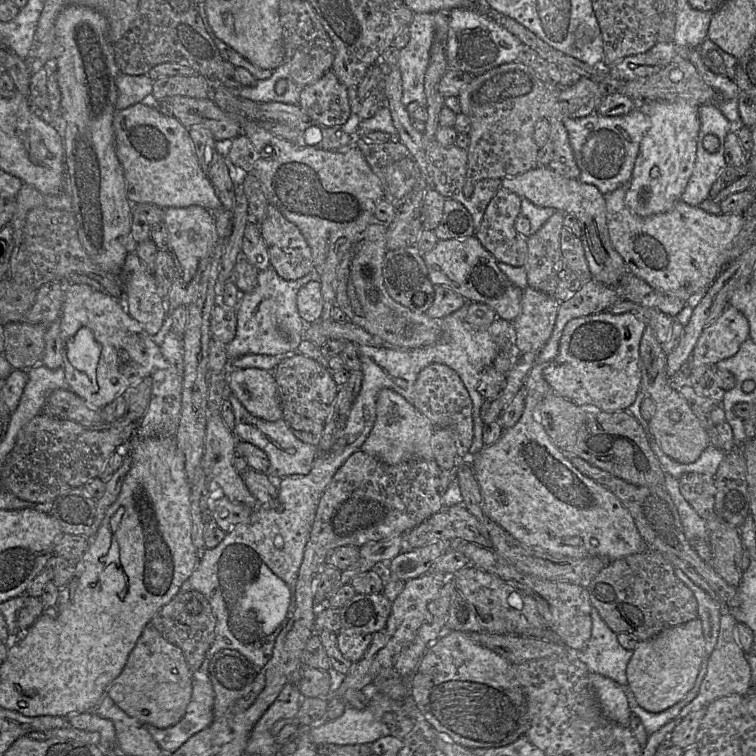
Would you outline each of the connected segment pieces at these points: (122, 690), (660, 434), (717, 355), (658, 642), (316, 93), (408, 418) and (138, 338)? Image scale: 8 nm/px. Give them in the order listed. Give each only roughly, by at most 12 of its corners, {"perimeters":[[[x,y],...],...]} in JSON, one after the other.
{"perimeters":[[[150,622],[106,695],[142,724],[185,715],[183,651]],[[649,324],[640,342],[642,388],[655,403],[652,438],[671,459],[695,462],[710,437],[672,386]],[[732,306],[701,333],[688,362],[715,366],[749,339]],[[699,618],[639,641],[628,689],[648,712],[696,684]],[[332,69],[301,89],[299,105],[326,127],[353,122],[348,88]],[[380,390],[361,450],[387,464],[434,459],[435,426]],[[64,283],[63,368],[102,410],[167,367],[123,300]]]}

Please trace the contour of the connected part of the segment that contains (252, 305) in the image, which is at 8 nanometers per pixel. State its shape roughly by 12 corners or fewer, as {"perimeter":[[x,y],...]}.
{"perimeter":[[274,268],[244,293],[233,360],[299,352],[335,371],[305,339],[300,289],[320,275],[287,281]]}

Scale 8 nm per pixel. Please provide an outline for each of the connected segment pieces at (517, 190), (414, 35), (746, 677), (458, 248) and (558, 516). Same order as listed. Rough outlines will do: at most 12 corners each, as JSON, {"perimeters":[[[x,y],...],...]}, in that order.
{"perimeters":[[[547,166],[501,187],[575,215],[593,278],[618,286],[629,270],[612,245],[605,195]],[[449,11],[414,13],[400,50],[402,103],[426,107],[424,78]],[[722,614],[717,645],[698,696],[679,713],[717,699],[749,696],[752,670],[736,637],[738,622]],[[473,235],[423,253],[434,286],[514,322],[524,290]],[[525,409],[468,461],[485,513],[554,556],[648,550],[629,510]]]}

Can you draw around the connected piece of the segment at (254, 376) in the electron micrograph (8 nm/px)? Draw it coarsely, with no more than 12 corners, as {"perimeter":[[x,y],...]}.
{"perimeter":[[231,368],[228,385],[253,416],[283,419],[273,372]]}

